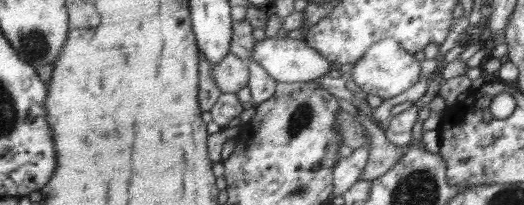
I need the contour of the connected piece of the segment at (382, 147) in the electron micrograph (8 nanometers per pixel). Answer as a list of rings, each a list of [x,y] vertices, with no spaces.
[[[360,112],[356,117],[370,137],[372,143],[369,144],[369,156],[367,163],[360,174],[360,180],[371,181],[384,175],[393,165],[396,166],[407,152],[406,147],[400,147],[386,141],[384,130],[377,126],[370,118]]]

